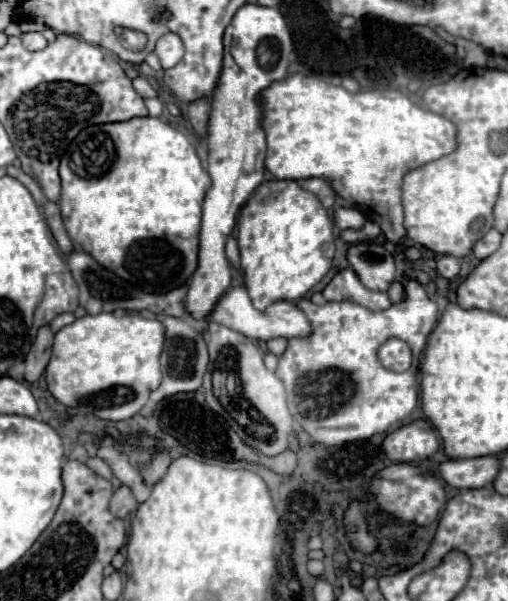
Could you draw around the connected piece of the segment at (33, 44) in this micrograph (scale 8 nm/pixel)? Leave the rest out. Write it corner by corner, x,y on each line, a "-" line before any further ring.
24,33
22,43
24,43
24,47
28,51
40,51
40,49
44,49
48,45
48,41
44,39
42,33

